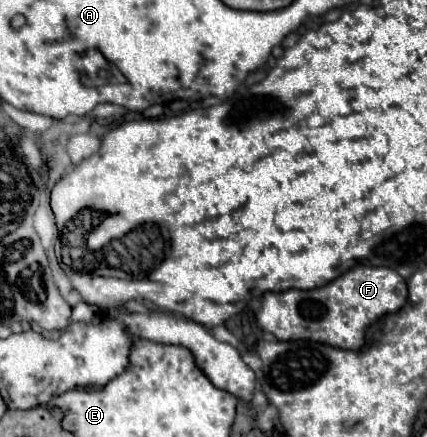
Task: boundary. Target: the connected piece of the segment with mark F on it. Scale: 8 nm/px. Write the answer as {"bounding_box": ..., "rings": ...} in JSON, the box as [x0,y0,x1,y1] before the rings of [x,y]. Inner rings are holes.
{"bounding_box":[255,265,407,349],"rings":[[[355,265],[325,287],[299,291],[289,289],[283,293],[265,293],[261,309],[255,313],[257,327],[273,333],[279,341],[309,339],[327,343],[339,349],[359,349],[363,345],[365,329],[369,323],[385,313],[395,313],[407,299],[405,279],[389,267]]]}

